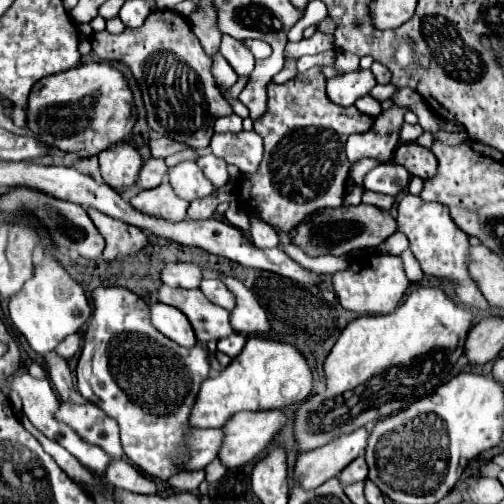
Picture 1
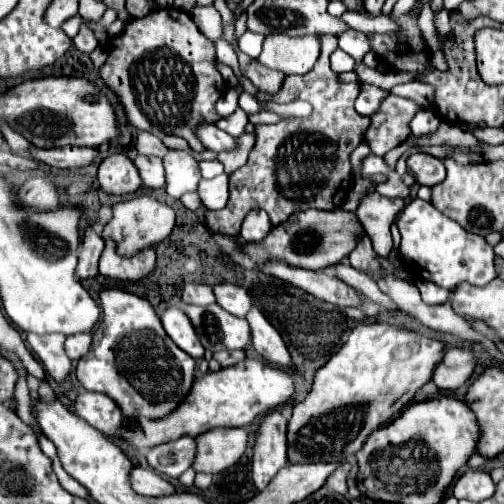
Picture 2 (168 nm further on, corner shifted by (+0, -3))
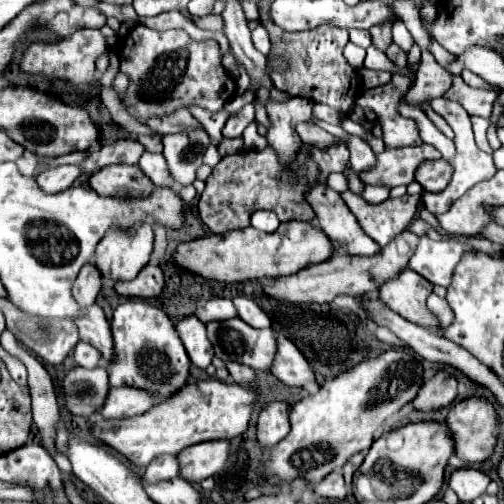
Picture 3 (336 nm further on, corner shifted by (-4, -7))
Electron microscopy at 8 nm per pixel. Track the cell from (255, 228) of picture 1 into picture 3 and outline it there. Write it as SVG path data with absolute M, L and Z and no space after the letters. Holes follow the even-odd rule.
M260 210L260 212L252 214L252 226L256 230L262 230L262 232L276 232L276 228L280 226L280 220L274 212Z

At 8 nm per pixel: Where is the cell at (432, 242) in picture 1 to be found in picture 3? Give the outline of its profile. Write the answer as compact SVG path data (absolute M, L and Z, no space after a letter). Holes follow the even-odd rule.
M420 240L420 248L410 258L410 268L424 276L432 284L448 286L452 278L452 268L460 262L460 256L472 250L460 242L434 242L434 240Z

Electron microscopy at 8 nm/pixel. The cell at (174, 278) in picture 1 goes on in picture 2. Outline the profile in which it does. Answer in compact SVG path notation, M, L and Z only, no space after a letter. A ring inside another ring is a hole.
M186 282L186 284L182 284L180 298L186 304L200 304L200 306L216 302L216 298L212 296L212 288L206 286L206 284L200 284L200 282Z

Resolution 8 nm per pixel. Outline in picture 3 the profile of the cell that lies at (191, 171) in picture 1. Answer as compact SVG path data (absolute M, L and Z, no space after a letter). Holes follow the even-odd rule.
M192 128L188 132L164 134L164 156L170 174L178 184L192 184L196 180L196 170L202 166L202 154L210 144L204 128Z

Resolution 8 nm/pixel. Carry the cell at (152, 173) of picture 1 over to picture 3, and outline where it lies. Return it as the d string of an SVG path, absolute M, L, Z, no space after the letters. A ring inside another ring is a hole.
M144 152L138 166L142 168L142 172L154 182L154 186L174 186L174 178L166 166L164 154L156 154L156 152Z

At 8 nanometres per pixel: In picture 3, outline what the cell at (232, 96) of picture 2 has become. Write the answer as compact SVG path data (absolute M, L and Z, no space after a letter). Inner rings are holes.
M188 106L188 110L190 110L190 114L206 128L206 132L210 134L210 138L214 140L214 142L220 142L222 140L222 128L224 128L224 124L226 124L226 120L228 120L228 114L226 112L216 112L216 114L212 114L212 112L208 112L208 110L204 110L204 108L200 108L200 106Z

